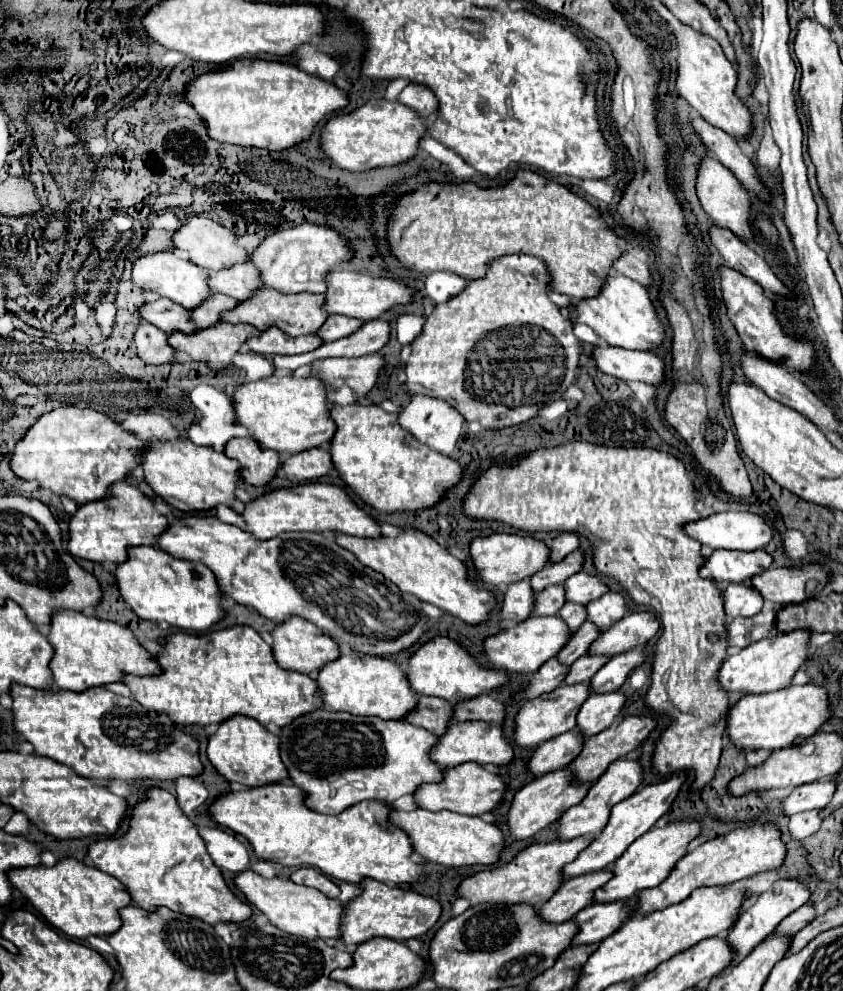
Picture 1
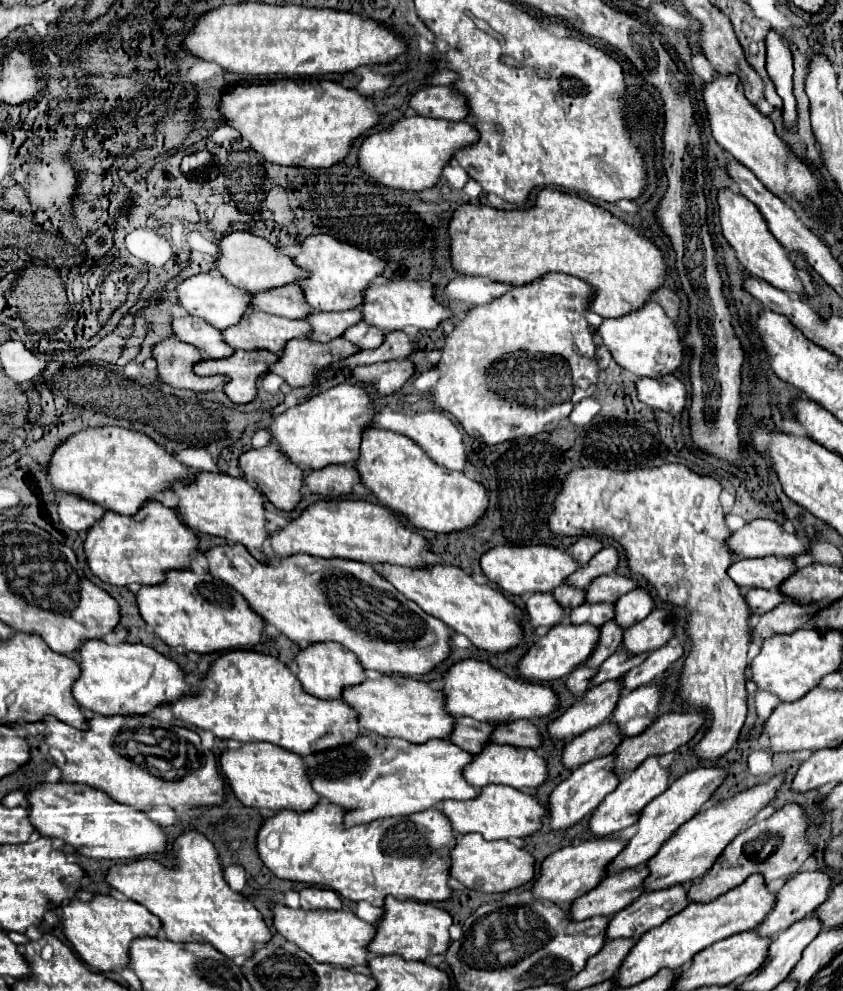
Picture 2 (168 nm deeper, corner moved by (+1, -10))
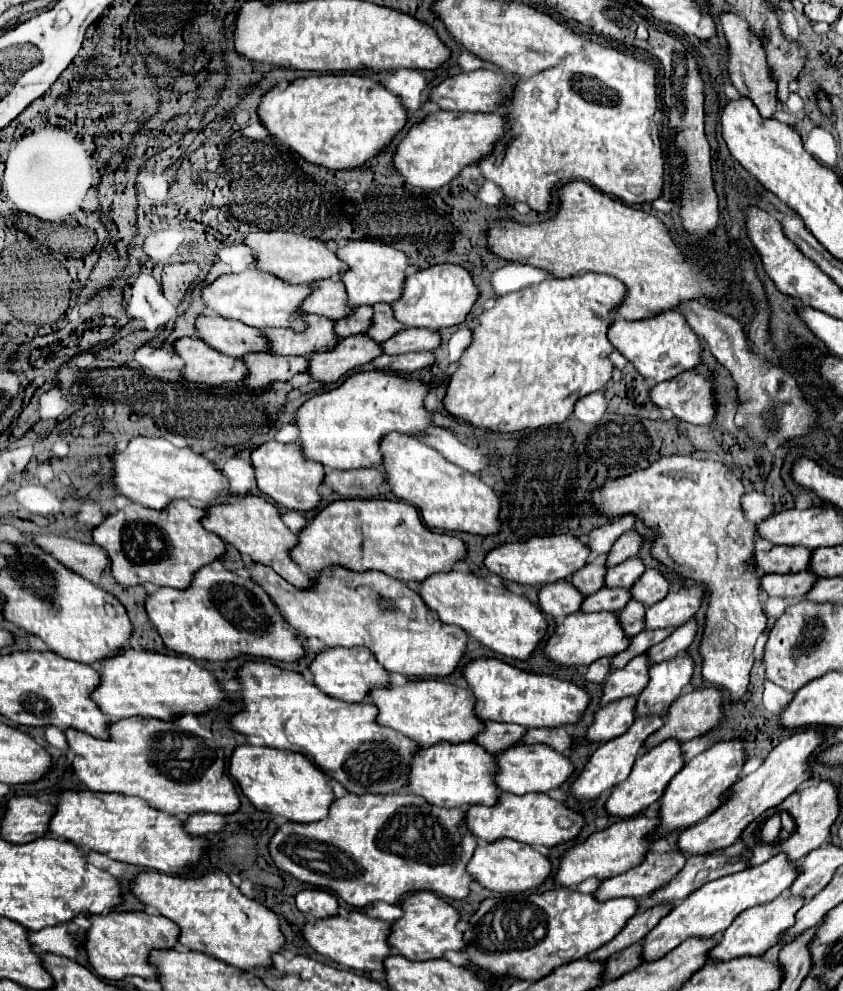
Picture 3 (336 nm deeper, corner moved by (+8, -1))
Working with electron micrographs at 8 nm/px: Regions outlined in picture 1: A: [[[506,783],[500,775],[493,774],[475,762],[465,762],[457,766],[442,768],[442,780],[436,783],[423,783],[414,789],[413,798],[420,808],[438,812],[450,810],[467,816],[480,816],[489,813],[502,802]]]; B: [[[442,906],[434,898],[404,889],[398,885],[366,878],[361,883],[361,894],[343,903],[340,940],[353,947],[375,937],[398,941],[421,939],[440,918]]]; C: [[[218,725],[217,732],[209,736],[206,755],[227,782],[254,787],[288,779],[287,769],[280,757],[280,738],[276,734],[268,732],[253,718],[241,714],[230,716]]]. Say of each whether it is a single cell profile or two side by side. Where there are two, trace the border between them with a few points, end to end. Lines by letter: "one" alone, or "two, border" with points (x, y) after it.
A: one
B: one
C: one

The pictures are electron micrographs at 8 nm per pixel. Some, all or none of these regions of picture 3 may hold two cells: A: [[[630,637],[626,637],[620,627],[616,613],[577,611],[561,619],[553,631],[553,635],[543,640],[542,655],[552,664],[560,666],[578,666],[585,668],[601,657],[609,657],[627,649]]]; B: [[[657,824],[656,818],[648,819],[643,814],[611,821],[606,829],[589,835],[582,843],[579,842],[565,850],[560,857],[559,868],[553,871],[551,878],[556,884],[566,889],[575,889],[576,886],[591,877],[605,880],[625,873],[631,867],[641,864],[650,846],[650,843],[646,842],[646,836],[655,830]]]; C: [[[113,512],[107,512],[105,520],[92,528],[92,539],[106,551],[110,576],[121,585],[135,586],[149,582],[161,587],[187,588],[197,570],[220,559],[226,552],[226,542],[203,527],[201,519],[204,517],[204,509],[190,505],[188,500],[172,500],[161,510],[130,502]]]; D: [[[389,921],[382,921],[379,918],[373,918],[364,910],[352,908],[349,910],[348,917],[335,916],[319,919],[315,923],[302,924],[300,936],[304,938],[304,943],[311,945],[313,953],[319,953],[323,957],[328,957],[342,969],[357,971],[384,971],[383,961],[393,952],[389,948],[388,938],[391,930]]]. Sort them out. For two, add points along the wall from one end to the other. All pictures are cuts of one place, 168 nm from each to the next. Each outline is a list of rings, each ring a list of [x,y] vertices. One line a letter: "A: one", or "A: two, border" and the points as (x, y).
A: one
B: one
C: one
D: one

